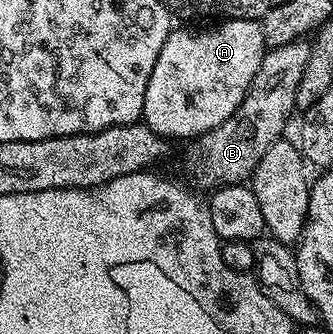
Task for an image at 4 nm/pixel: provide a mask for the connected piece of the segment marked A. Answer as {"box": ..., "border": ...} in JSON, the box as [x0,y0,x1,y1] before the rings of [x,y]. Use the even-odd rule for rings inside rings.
{"box":[142,19,265,141],"border":[[[223,19],[216,23],[219,23],[216,27],[207,27],[204,31],[179,31],[179,29],[173,29],[168,33],[165,45],[161,45],[161,53],[157,57],[157,65],[153,65],[153,73],[149,77],[149,85],[145,89],[145,105],[143,106],[142,122],[153,128],[158,135],[164,136],[168,140],[183,139],[182,141],[190,141],[205,134],[206,131],[212,131],[217,125],[221,125],[235,112],[237,105],[241,105],[245,93],[251,87],[253,77],[257,77],[257,69],[261,65],[265,50],[262,26],[253,19]]]}

